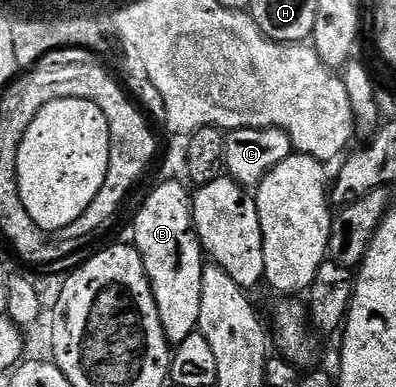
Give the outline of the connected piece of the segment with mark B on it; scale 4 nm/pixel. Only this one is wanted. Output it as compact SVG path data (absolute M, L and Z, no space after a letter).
M162 182L142 202L134 218L132 245L144 260L152 296L160 312L164 336L172 344L195 334L200 320L200 292L204 251L194 230L194 207L187 183Z

